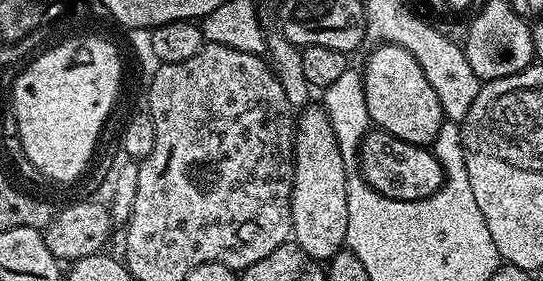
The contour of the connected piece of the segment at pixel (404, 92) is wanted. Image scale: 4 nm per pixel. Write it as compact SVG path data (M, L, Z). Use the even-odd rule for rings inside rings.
M379 44L369 53L370 59L361 76L371 123L408 144L429 147L438 139L444 115L436 92L417 59L412 52L395 44Z

